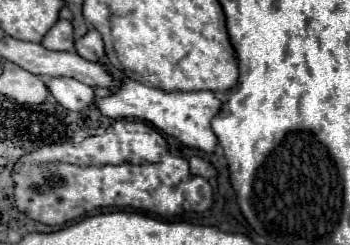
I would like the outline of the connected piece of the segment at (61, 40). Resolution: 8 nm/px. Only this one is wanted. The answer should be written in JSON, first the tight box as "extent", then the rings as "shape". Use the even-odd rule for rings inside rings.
{"extent":[43,19,75,51],"shape":[[[59,19],[57,25],[47,33],[43,39],[43,45],[51,51],[73,51],[75,49],[75,37],[73,37],[73,25],[65,19]]]}

